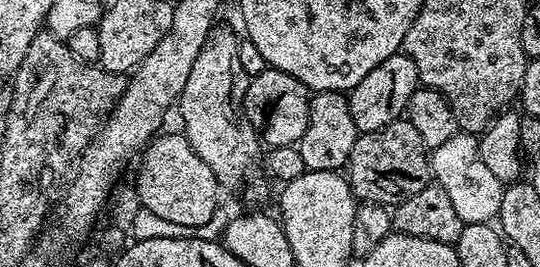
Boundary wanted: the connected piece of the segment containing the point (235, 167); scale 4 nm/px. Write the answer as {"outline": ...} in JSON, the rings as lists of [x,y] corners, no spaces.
{"outline":[[[216,25],[212,29],[197,60],[193,60],[193,69],[189,72],[189,80],[185,80],[185,88],[179,97],[177,111],[179,110],[180,116],[183,117],[182,133],[189,140],[193,152],[197,152],[197,156],[201,156],[205,164],[209,164],[220,187],[227,189],[228,186],[231,190],[240,190],[249,201],[255,202],[266,192],[268,179],[265,177],[265,150],[261,145],[260,135],[245,117],[249,79],[241,68],[241,60],[237,60],[240,41],[240,35],[235,35],[227,26]]]}

